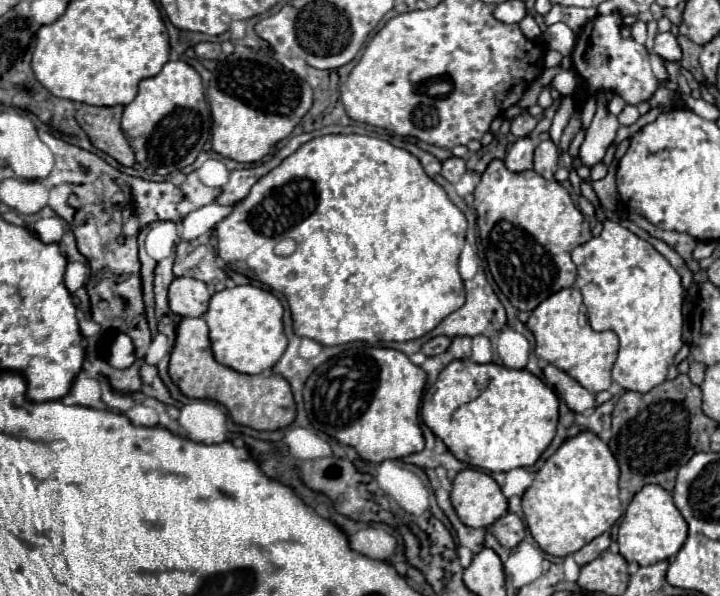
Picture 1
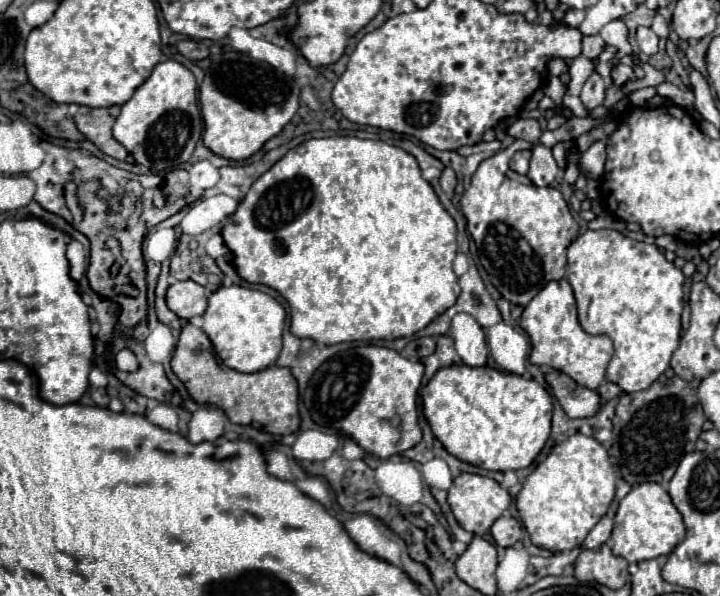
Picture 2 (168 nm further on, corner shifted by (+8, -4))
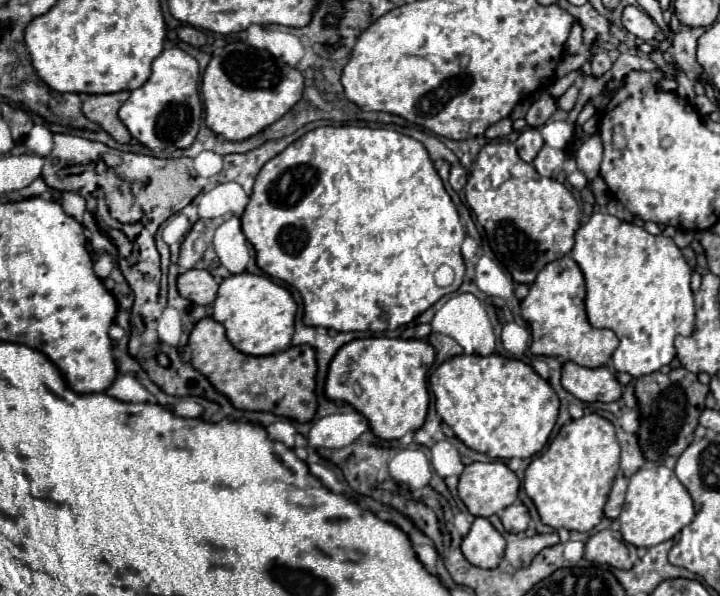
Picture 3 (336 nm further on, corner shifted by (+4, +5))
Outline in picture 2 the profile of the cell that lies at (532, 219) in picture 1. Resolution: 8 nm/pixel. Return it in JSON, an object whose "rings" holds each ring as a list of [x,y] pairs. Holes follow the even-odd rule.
{"rings":[[[516,141],[508,149],[484,159],[460,199],[468,231],[478,247],[478,259],[490,275],[492,285],[506,301],[520,307],[526,307],[546,283],[564,279],[566,249],[580,229],[558,189],[536,187],[526,175],[508,167],[510,157],[518,149],[528,147],[532,143]]]}

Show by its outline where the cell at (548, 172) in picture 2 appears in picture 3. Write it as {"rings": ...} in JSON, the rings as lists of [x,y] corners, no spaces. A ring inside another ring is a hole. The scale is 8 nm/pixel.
{"rings":[[[544,146],[538,156],[534,158],[534,168],[538,170],[540,176],[546,176],[546,178],[556,178],[562,170],[562,162],[564,162],[566,154],[564,150],[556,150],[556,148],[550,148],[550,146]]]}

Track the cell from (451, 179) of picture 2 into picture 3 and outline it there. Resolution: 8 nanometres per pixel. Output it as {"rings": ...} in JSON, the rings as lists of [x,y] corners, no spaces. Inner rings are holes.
{"rings":[[[452,166],[450,170],[450,186],[460,192],[466,186],[466,170],[462,166]]]}

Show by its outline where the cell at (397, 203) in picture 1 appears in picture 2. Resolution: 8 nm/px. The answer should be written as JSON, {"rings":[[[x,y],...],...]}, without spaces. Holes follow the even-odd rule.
{"rings":[[[335,134],[326,138],[310,138],[300,143],[296,149],[290,149],[272,169],[268,169],[240,201],[236,213],[226,219],[220,231],[224,245],[232,253],[232,263],[242,279],[248,283],[260,283],[270,289],[276,289],[290,305],[290,331],[300,339],[312,339],[324,345],[336,345],[342,341],[378,341],[378,339],[398,339],[412,337],[426,325],[430,325],[438,315],[450,309],[458,295],[458,277],[452,271],[452,261],[456,257],[456,223],[450,213],[438,201],[430,183],[420,175],[418,161],[400,147],[386,145],[384,141],[362,139],[356,136]]]}

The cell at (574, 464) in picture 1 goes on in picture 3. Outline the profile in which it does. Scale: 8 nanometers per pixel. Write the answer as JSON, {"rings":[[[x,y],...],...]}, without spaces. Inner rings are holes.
{"rings":[[[584,414],[582,418],[566,422],[558,436],[552,440],[546,452],[542,452],[528,468],[524,478],[524,490],[536,504],[536,510],[544,524],[552,526],[554,530],[566,528],[566,530],[578,530],[588,532],[592,530],[602,518],[604,518],[604,504],[608,500],[610,488],[614,478],[620,472],[620,444],[616,440],[616,432],[610,420],[598,416],[598,414]]]}

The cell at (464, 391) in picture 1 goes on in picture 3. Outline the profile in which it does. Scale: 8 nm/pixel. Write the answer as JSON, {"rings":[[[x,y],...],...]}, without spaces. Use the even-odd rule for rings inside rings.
{"rings":[[[500,354],[454,356],[430,374],[436,412],[472,450],[490,458],[530,458],[548,443],[556,424],[560,400],[534,368]]]}

